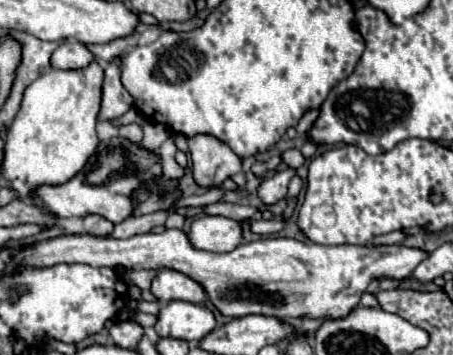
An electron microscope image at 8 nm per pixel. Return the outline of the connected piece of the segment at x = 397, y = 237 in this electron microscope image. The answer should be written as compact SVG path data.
M393 231L393 233L387 233L387 235L379 235L375 237L371 243L375 245L395 245L395 243L401 243L407 235L403 231Z

